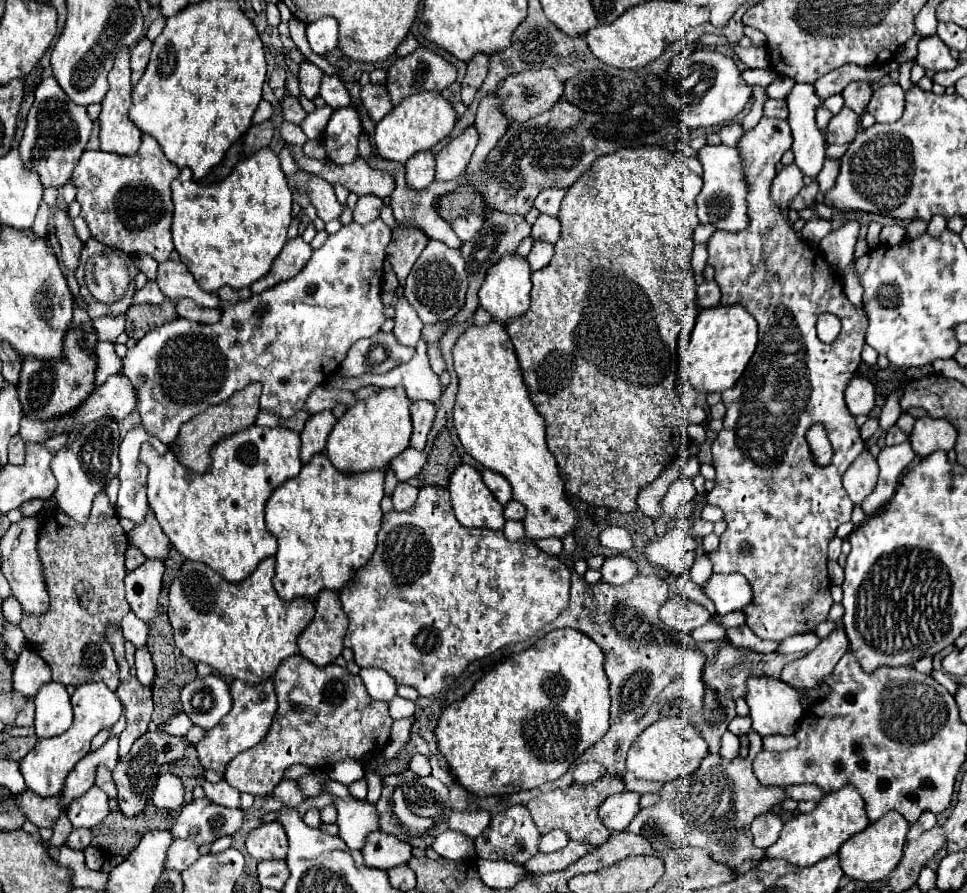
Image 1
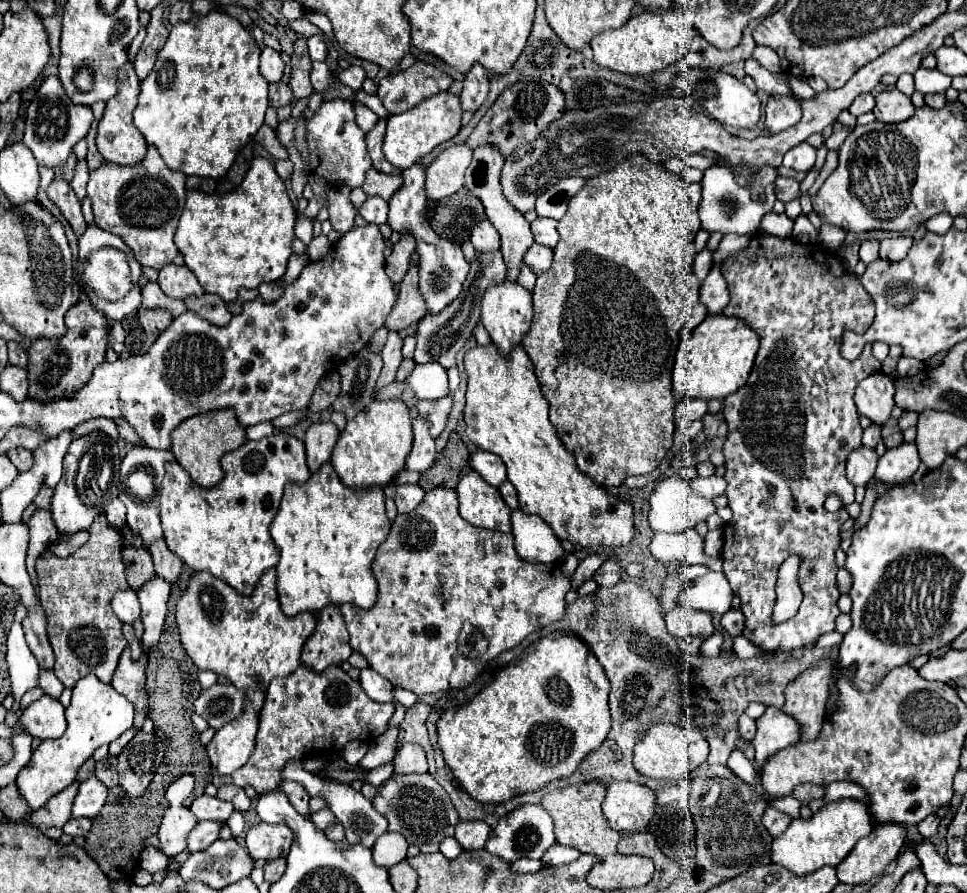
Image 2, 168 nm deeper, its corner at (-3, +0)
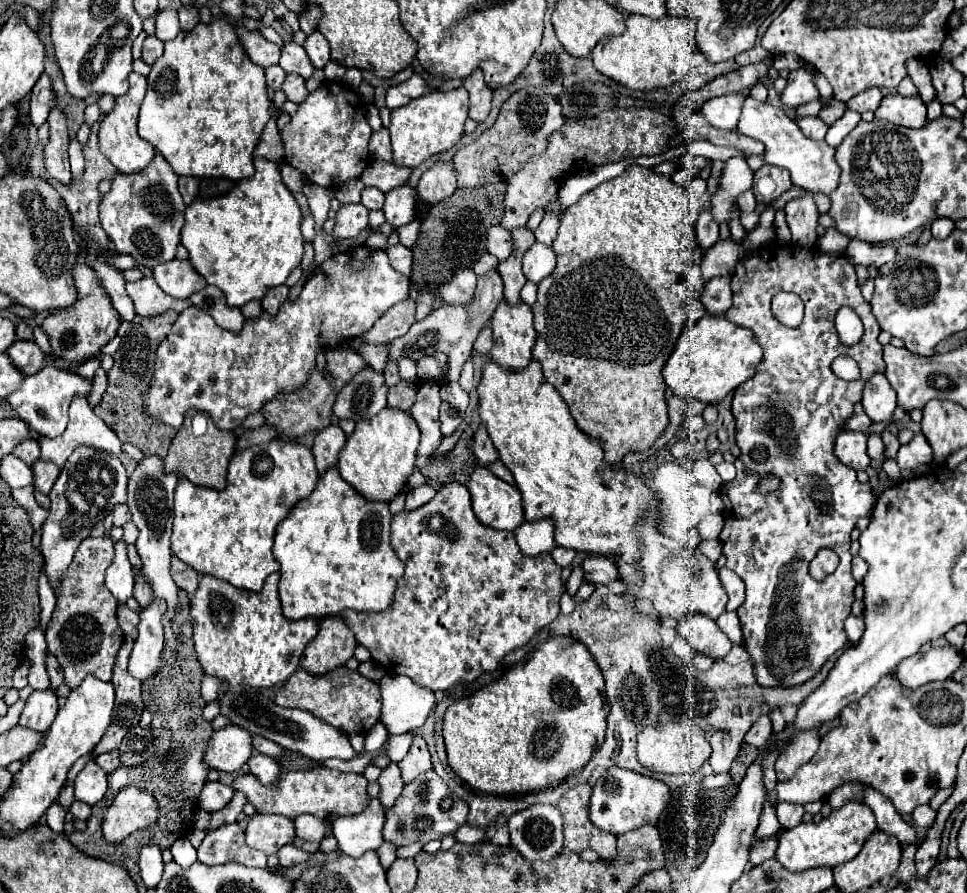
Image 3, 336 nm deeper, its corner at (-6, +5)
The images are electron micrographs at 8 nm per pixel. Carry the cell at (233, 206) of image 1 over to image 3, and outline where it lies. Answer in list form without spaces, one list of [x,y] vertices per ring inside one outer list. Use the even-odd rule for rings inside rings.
[[[255,158],[253,178],[241,180],[235,188],[219,198],[203,200],[197,198],[185,210],[185,226],[181,232],[181,244],[189,252],[191,264],[203,274],[207,284],[217,286],[229,306],[243,306],[251,300],[263,300],[267,288],[275,288],[287,280],[287,276],[299,266],[303,258],[303,236],[299,230],[301,210],[293,194],[281,180],[279,166],[265,158]]]

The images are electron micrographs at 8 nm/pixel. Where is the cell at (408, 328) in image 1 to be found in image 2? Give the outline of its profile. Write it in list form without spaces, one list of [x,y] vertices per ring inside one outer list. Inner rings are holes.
[[[390,331],[388,333],[388,341],[382,349],[382,359],[384,359],[384,367],[382,367],[382,373],[376,381],[376,391],[390,385],[394,381],[394,375],[396,375],[396,369],[402,361],[402,345],[404,345],[404,339],[398,335],[398,331]]]

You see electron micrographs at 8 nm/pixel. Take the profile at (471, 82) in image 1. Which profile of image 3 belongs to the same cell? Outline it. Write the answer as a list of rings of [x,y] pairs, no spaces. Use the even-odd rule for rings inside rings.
[[[475,70],[467,80],[463,80],[471,100],[469,100],[469,118],[475,122],[483,122],[491,108],[491,88],[483,80],[483,72]]]

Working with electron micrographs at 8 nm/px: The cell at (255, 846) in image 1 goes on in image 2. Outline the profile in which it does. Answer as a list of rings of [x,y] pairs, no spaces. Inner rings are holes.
[[[258,823],[246,833],[246,849],[256,861],[286,857],[292,841],[294,835],[286,825]]]

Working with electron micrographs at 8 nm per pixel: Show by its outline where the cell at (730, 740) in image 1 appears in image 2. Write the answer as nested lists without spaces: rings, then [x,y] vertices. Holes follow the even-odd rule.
[[[734,747],[734,751],[730,753],[730,757],[728,757],[728,767],[730,767],[738,777],[742,777],[742,781],[746,781],[748,785],[754,785],[754,767],[752,767],[752,763],[744,757],[744,753],[742,753],[738,747]]]

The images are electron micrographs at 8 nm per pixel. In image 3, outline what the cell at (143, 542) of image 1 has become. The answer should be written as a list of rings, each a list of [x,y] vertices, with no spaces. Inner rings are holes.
[[[175,558],[175,582],[181,590],[185,590],[189,596],[193,596],[197,590],[197,584],[199,584],[199,574],[191,566],[187,566],[185,562]]]

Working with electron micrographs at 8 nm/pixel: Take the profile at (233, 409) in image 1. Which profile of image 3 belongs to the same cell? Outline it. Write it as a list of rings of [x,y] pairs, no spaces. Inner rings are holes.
[[[191,410],[187,412],[181,430],[175,434],[169,446],[169,452],[163,460],[163,470],[167,474],[175,472],[179,476],[185,476],[189,482],[197,486],[223,490],[227,478],[227,466],[233,452],[235,452],[235,436],[231,432],[219,430],[207,414]]]

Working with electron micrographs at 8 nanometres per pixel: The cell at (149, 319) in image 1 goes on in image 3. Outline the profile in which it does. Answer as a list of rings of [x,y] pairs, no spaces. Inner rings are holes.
[[[171,310],[153,318],[141,318],[141,316],[133,318],[129,332],[121,338],[121,346],[113,354],[115,364],[109,370],[109,386],[101,402],[93,408],[95,414],[117,434],[121,442],[129,442],[137,446],[143,454],[153,454],[159,458],[167,456],[169,444],[177,434],[177,430],[167,424],[155,424],[155,420],[151,420],[151,416],[147,416],[147,410],[143,408],[143,396],[151,384],[157,346],[167,338],[175,318],[177,314]]]

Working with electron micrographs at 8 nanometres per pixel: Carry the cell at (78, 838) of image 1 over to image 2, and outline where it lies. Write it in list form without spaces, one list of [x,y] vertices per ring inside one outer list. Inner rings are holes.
[[[70,819],[62,829],[66,835],[72,835],[72,837],[84,837],[88,831],[90,831],[90,821],[88,819]]]

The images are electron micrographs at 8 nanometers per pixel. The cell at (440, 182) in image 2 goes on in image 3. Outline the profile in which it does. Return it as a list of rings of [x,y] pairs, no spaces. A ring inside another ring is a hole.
[[[437,162],[429,168],[417,184],[417,196],[427,204],[437,204],[457,190],[455,170],[451,162]]]

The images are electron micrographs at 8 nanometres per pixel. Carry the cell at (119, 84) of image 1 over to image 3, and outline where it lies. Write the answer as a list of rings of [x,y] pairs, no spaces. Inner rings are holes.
[[[131,72],[129,74],[129,90],[117,98],[115,108],[103,118],[101,128],[99,128],[99,146],[101,152],[111,160],[111,164],[121,172],[121,174],[135,174],[141,172],[153,158],[155,158],[155,150],[149,142],[145,142],[139,134],[137,134],[137,114],[139,114],[139,106],[145,98],[145,90],[147,90],[147,80],[145,76]]]

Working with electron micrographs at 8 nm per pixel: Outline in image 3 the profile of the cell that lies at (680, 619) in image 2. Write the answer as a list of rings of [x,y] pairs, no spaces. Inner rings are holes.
[[[687,614],[683,620],[679,620],[677,632],[697,652],[707,654],[715,660],[723,660],[733,646],[731,640],[717,628],[717,624],[701,614]]]

